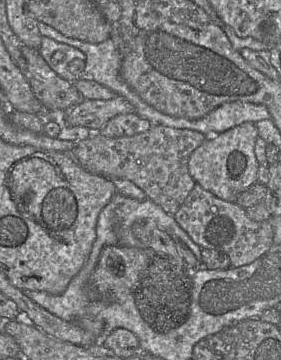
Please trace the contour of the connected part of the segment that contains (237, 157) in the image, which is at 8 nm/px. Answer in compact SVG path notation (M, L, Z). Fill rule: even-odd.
M245 122L225 132L208 136L190 155L189 174L193 180L216 197L235 202L237 196L257 182L259 163L255 155L258 130L255 123Z

